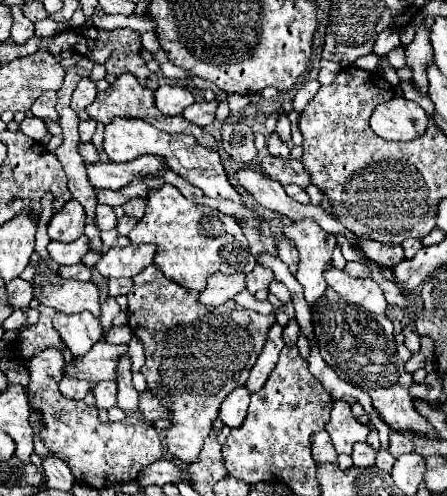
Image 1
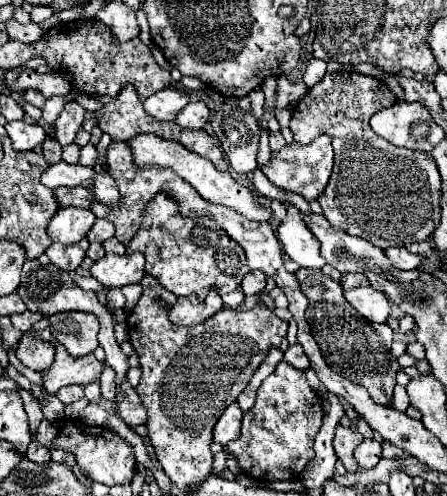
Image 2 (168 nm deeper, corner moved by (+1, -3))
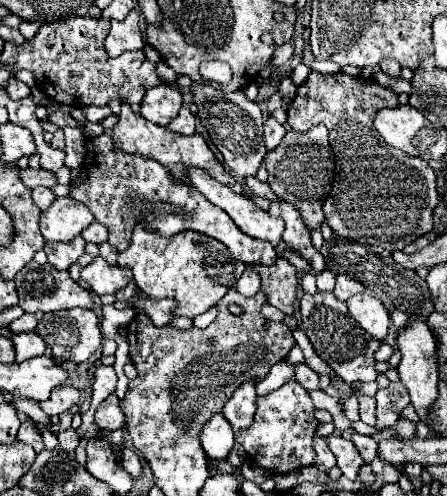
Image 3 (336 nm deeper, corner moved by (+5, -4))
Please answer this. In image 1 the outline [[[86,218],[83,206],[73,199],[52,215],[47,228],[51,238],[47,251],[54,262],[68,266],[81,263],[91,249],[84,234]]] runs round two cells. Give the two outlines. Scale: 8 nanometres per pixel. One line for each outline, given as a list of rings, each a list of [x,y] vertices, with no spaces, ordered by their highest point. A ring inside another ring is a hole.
[[[71,199],[52,215],[47,228],[48,236],[51,241],[74,242],[84,234],[86,218],[80,202]]]
[[[82,234],[74,242],[64,243],[60,241],[51,241],[47,246],[50,258],[59,265],[80,264],[82,257],[90,250],[88,238]]]

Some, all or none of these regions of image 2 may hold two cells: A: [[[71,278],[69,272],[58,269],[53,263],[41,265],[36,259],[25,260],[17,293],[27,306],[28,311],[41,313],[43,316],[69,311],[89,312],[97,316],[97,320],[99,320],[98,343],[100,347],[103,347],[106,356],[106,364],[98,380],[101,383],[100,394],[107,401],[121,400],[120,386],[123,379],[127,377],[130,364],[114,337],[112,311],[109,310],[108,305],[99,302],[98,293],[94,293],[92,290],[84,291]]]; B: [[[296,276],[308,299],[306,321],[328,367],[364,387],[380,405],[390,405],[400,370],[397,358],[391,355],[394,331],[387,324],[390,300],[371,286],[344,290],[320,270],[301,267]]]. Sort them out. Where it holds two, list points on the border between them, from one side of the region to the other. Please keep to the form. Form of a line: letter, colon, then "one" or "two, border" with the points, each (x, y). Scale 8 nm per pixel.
A: two, border (106, 364), (115, 371), (116, 399)
B: two, border (344, 290), (344, 298), (362, 316), (372, 322), (386, 322)

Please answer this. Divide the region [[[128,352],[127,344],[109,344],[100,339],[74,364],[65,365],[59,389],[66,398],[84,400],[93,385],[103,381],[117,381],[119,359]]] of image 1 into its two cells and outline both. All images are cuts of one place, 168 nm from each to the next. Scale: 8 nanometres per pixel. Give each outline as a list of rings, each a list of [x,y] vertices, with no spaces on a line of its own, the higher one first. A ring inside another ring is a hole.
[[[100,339],[86,354],[78,357],[74,364],[65,365],[63,375],[90,382],[90,385],[103,381],[117,381],[119,359],[128,352],[127,344],[109,344]]]
[[[63,375],[59,385],[59,389],[63,392],[63,395],[66,396],[66,398],[74,400],[84,400],[86,394],[88,394],[92,388],[93,385],[90,385],[90,382],[68,375]]]

